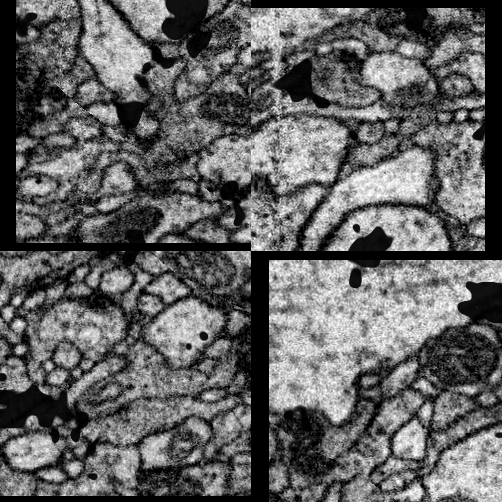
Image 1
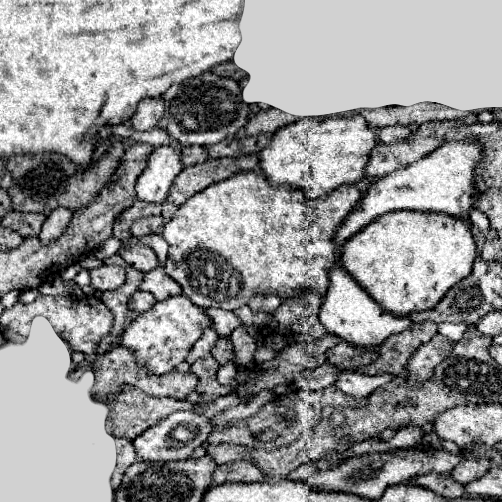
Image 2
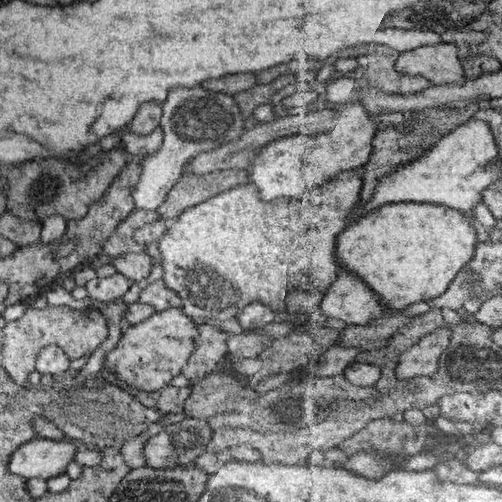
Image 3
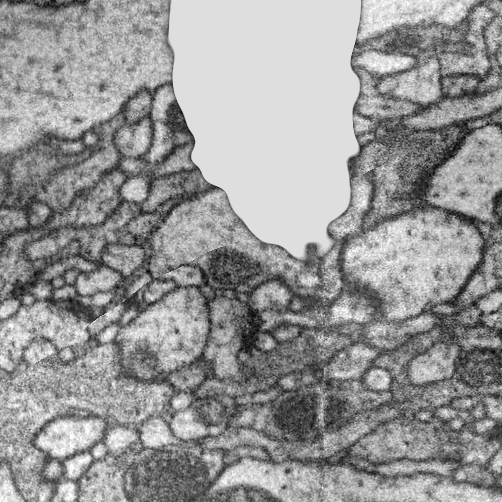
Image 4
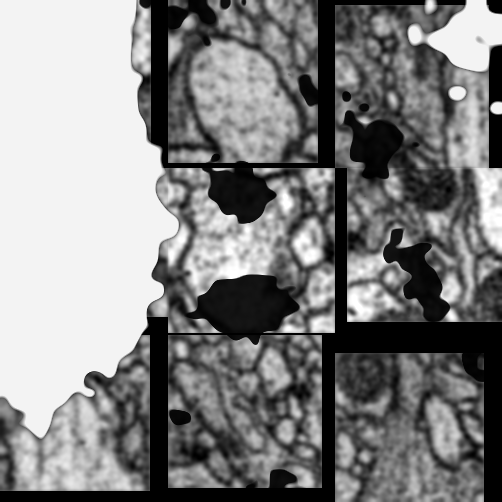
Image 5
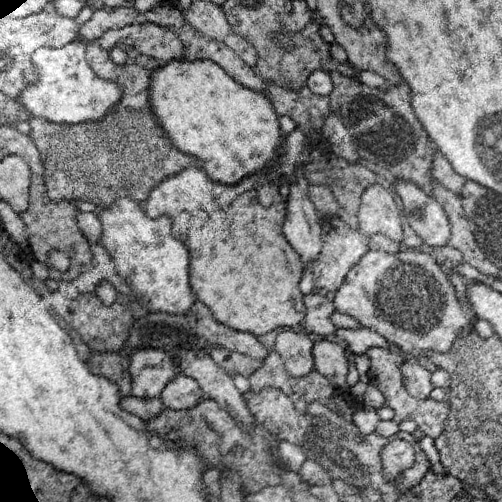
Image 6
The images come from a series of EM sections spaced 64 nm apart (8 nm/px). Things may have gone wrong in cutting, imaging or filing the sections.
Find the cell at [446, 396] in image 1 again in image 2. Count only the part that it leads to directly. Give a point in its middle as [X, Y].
[192, 155]

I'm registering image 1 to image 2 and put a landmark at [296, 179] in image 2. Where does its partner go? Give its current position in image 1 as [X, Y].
[268, 178]

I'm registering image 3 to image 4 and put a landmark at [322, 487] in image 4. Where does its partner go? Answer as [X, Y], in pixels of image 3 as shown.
[310, 483]

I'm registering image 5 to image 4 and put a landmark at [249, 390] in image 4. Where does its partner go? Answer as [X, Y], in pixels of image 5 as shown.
[412, 237]

